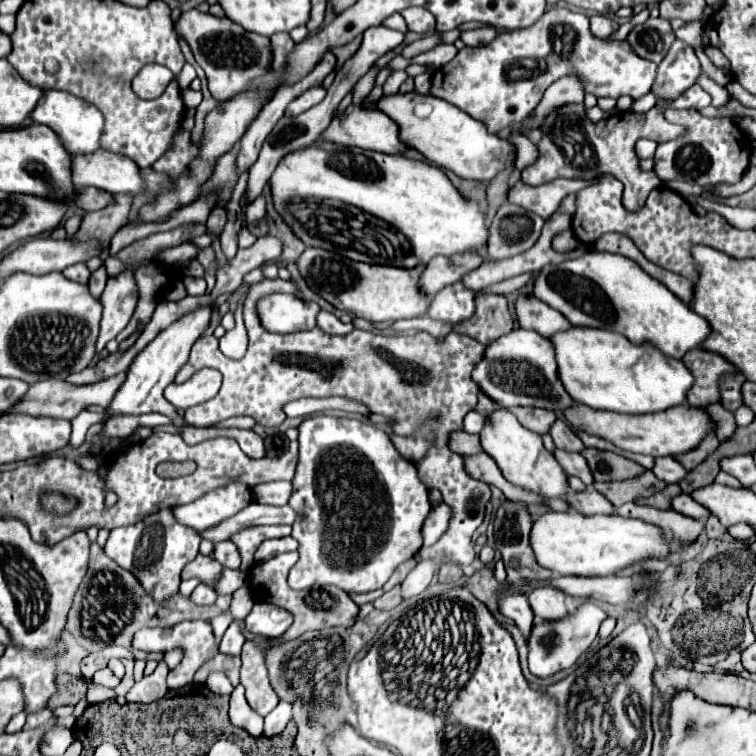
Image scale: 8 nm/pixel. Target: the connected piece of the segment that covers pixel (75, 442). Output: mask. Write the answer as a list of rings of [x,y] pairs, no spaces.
[[[82,410],[74,420],[72,420],[72,438],[70,438],[70,446],[80,446],[84,442],[84,436],[88,432],[88,428],[98,422],[98,414]]]

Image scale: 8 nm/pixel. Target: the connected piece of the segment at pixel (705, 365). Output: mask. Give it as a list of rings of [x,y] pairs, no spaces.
[[[704,348],[690,350],[690,354],[686,354],[686,358],[682,360],[696,378],[694,386],[688,392],[690,406],[706,408],[710,404],[720,402],[720,378],[738,372],[724,356],[708,352]]]

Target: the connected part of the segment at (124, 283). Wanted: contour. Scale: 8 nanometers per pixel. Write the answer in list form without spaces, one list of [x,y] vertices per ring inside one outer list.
[[[132,270],[108,280],[106,290],[100,296],[104,312],[100,322],[100,334],[96,340],[96,354],[100,354],[104,346],[112,338],[116,338],[120,330],[126,328],[134,312],[136,300],[138,300],[138,292],[136,292],[136,282],[132,278]]]

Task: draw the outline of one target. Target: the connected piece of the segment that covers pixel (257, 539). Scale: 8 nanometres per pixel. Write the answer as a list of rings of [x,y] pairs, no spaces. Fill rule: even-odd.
[[[250,526],[238,534],[232,534],[230,540],[236,544],[236,548],[244,560],[240,570],[248,570],[254,564],[254,552],[262,540],[284,538],[290,534],[290,530],[292,530],[290,526]]]

